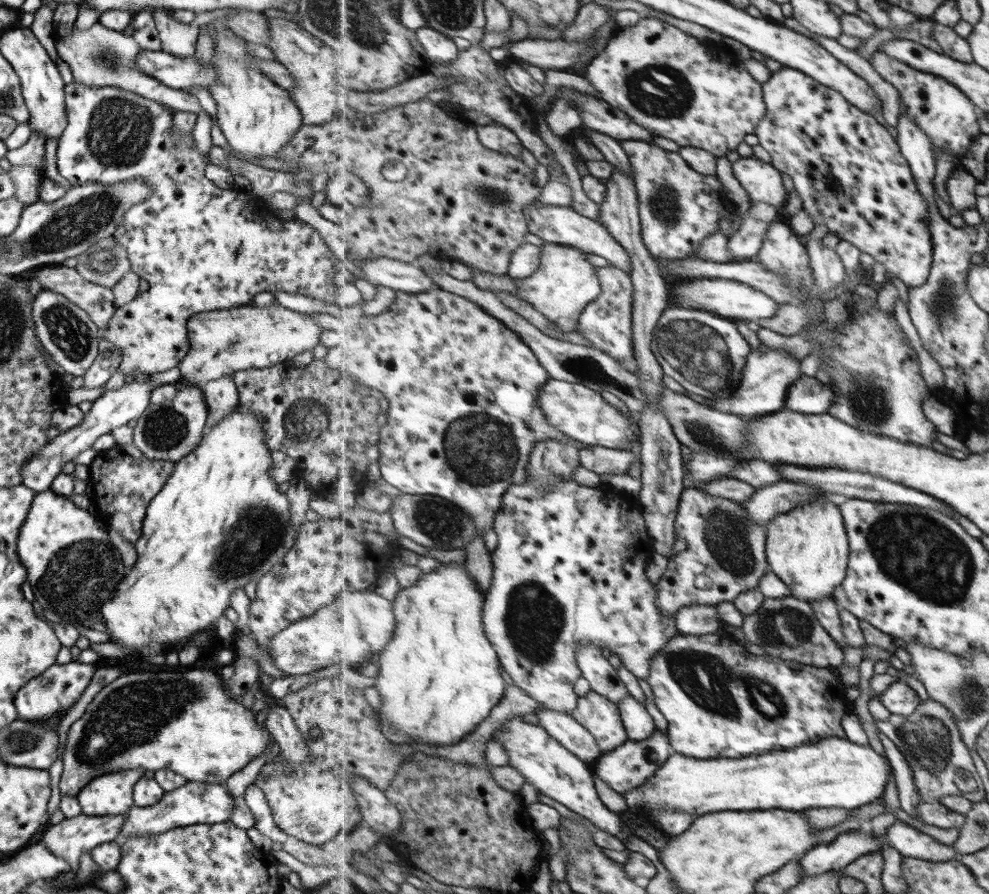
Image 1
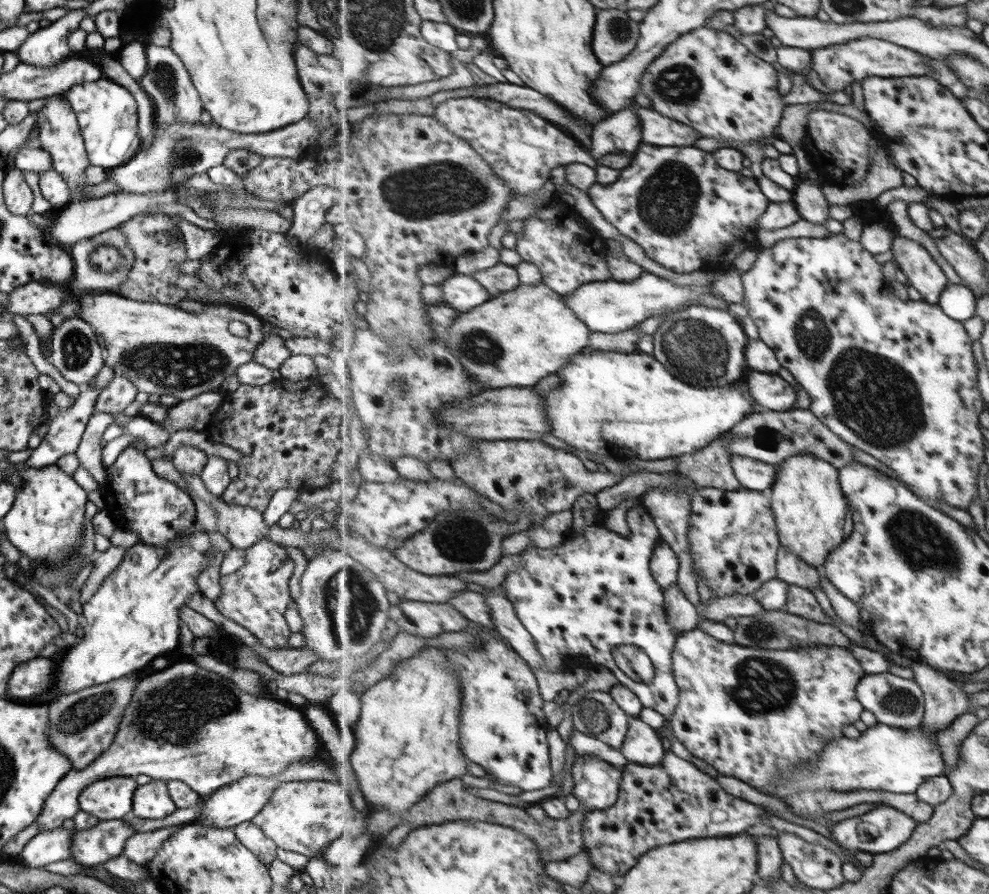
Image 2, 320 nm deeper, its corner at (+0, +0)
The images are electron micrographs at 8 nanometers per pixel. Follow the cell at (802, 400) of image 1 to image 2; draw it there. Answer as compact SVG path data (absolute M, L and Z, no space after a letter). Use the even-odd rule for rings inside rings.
M749 369L745 374L745 381L754 399L761 406L768 410L793 410L797 402L797 392L777 373L762 373Z

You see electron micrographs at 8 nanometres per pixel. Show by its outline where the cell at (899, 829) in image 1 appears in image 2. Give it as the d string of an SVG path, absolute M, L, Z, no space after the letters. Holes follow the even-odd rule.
M880 805L867 814L847 818L840 822L831 832L833 837L848 850L861 850L873 855L897 851L917 830L919 822L906 812L890 805Z

